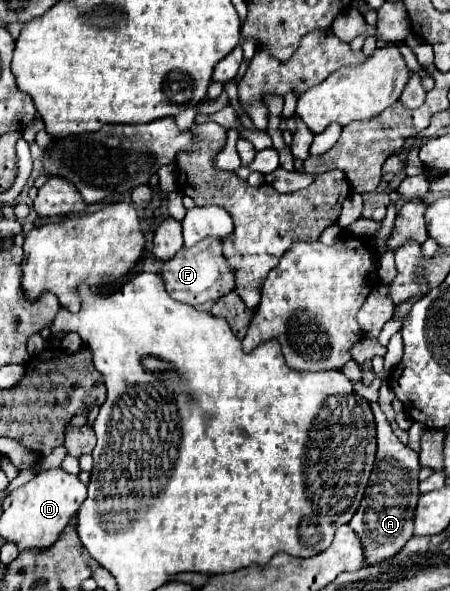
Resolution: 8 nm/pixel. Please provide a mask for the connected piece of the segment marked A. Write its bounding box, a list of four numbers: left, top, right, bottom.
[348,403,420,563]

